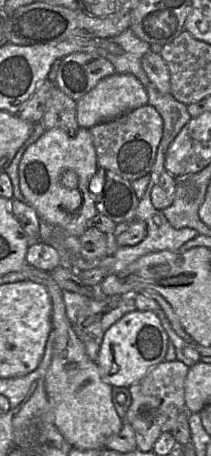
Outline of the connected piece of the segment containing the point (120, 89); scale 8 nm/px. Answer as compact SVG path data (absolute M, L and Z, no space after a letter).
M115 73L76 101L80 127L90 128L148 104L148 93L132 74Z

